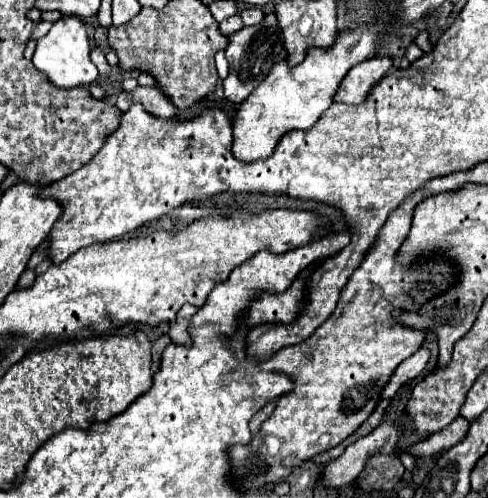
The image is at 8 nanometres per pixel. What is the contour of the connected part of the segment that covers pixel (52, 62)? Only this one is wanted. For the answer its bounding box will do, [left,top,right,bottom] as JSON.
[32,16,98,90]

